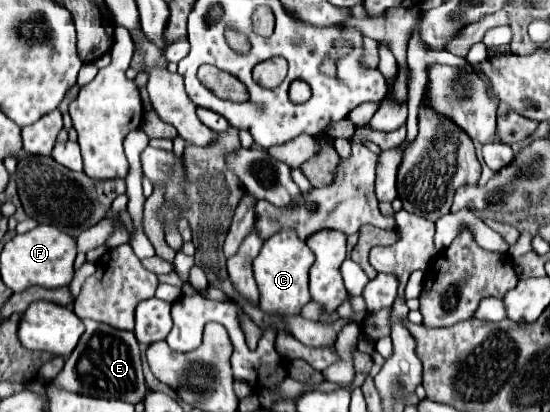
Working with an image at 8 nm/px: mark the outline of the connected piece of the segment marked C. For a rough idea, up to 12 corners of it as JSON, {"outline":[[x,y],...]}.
{"outline":[[293,230],[253,262],[265,314],[295,316],[311,300],[313,252]]}

